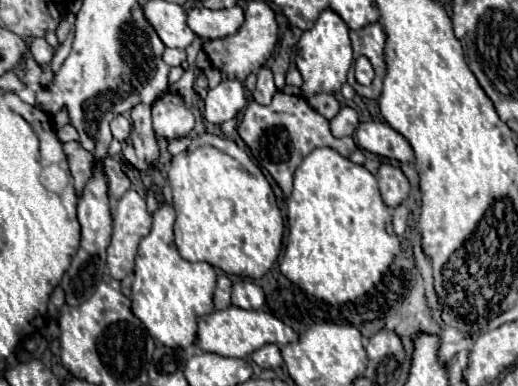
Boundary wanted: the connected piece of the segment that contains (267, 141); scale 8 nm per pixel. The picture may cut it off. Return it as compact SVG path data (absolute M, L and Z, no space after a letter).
M276 92L268 106L262 106L256 100L252 100L244 112L244 118L238 124L238 134L250 148L256 162L262 168L266 168L270 176L276 180L276 184L282 188L284 196L288 196L292 190L292 176L294 170L298 168L298 162L302 162L302 156L310 154L310 150L318 146L330 146L346 158L356 150L352 138L332 136L328 120L320 116L316 110L312 110L306 98L290 96L284 92Z

